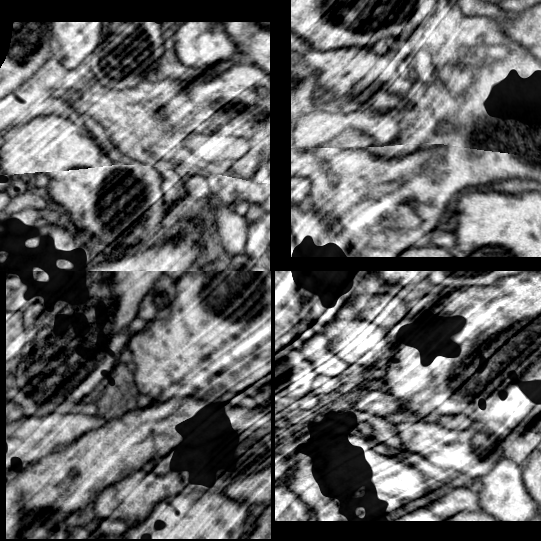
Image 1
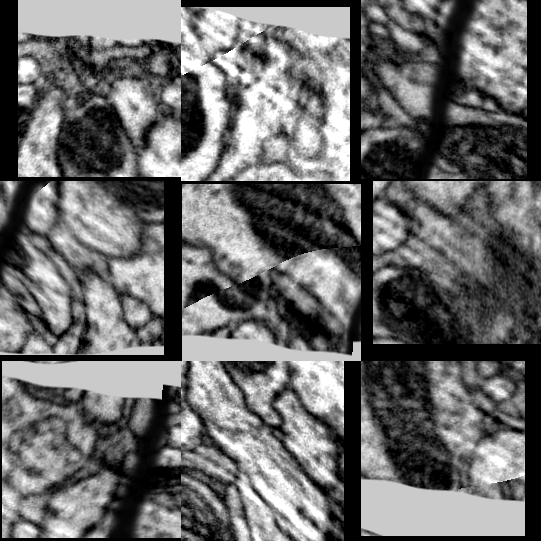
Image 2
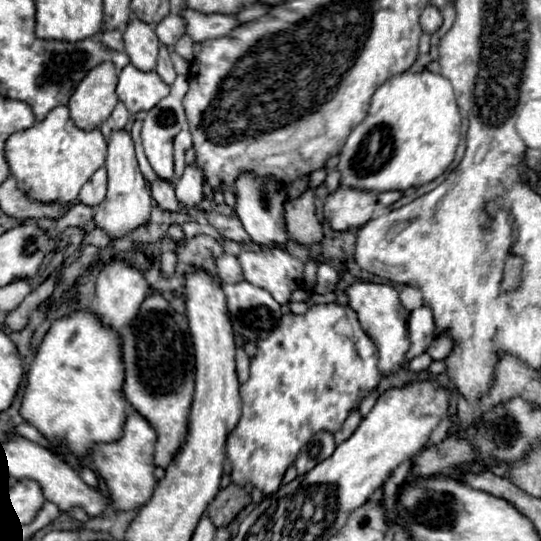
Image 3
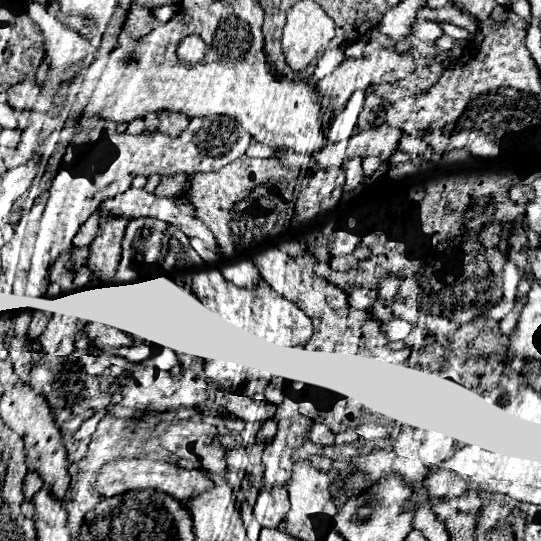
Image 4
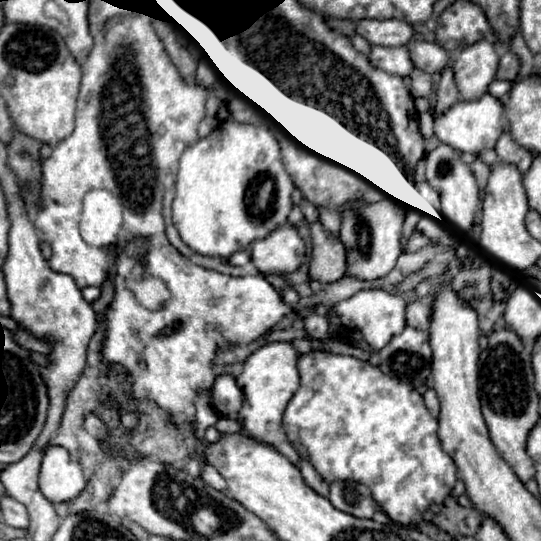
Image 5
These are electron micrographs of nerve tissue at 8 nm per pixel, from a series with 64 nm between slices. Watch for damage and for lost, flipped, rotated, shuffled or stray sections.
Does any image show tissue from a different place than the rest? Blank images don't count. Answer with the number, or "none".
4

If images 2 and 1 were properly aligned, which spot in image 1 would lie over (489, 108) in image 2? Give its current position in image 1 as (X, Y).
(139, 323)

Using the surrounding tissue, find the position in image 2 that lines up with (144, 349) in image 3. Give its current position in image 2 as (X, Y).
(109, 137)

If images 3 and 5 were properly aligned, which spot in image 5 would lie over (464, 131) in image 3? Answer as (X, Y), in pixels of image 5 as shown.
(169, 218)

